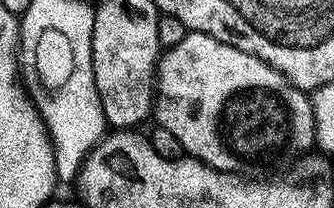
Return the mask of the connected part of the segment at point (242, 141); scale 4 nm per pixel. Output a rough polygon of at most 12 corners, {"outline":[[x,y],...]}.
{"outline":[[189,30],[154,120],[221,172],[317,143],[309,93]]}

